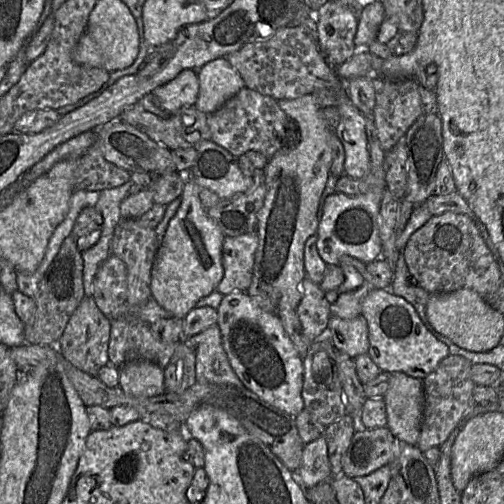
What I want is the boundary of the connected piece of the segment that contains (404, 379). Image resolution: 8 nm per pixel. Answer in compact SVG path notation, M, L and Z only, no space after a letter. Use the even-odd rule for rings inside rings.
M391 372L384 395L387 427L400 441L417 445L424 409L423 379L403 372Z

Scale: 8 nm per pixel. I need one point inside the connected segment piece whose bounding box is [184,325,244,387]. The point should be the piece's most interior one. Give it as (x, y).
(212, 366)

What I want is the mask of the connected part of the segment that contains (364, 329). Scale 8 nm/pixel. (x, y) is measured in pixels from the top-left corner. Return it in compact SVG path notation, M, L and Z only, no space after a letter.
M363 315L353 319L330 316L324 336L330 339L337 351L352 358L368 353L368 325Z

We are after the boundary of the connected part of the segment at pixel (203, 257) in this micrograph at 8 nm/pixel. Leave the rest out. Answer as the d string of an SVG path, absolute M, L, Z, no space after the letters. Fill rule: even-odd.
M191 178L185 180L181 205L160 240L151 271L152 297L164 310L181 319L200 299L216 291L224 275L222 246L225 235L202 205L201 189Z

